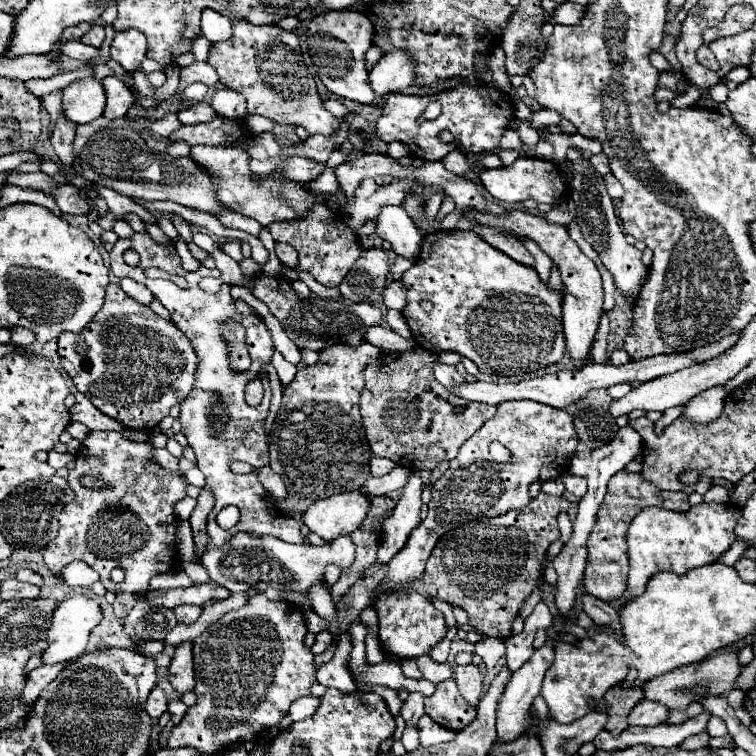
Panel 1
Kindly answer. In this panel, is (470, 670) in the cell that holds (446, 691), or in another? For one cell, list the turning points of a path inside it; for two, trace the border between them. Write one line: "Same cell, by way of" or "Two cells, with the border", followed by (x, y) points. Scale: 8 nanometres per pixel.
Two cells, with the border (453, 677), (456, 680), (458, 689), (460, 690), (462, 697), (472, 707), (477, 708)

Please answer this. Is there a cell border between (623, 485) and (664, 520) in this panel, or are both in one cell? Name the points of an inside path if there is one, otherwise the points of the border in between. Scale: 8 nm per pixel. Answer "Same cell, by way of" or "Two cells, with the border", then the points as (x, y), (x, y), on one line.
Two cells, with the border (627, 588), (629, 561), (626, 533), (634, 517), (642, 509), (651, 506), (679, 512), (686, 512), (691, 506)

